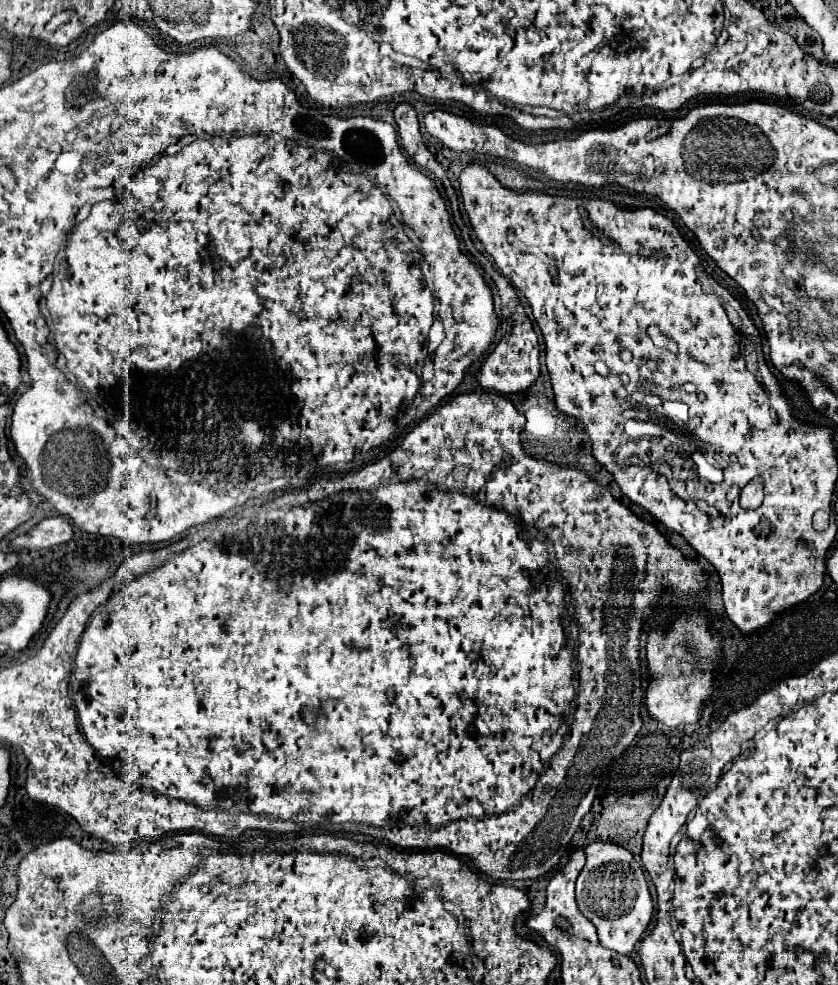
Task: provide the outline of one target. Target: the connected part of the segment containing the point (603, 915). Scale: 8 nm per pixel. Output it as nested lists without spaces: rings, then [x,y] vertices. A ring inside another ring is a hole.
[[[589,843],[585,847],[587,863],[577,877],[577,907],[597,927],[603,947],[629,955],[651,923],[653,903],[641,865],[633,855],[615,843]]]

